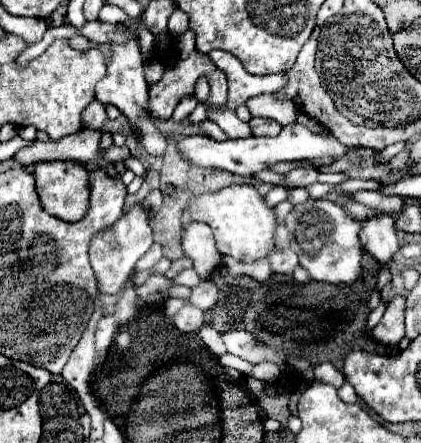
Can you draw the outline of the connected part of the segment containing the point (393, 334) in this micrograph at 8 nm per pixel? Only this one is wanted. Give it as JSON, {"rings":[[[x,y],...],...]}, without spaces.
{"rings":[[[395,297],[389,305],[387,311],[383,315],[383,319],[379,321],[379,325],[371,331],[371,337],[381,343],[381,345],[399,345],[399,341],[405,335],[405,299],[403,297]]]}

